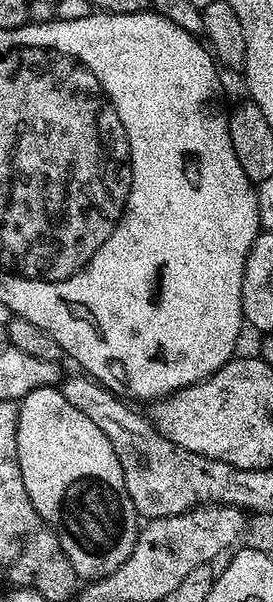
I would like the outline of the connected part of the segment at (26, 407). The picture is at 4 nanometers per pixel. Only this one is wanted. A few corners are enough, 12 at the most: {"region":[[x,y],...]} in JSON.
{"region":[[58,387],[16,412],[24,491],[79,578],[140,518],[108,435]]}

